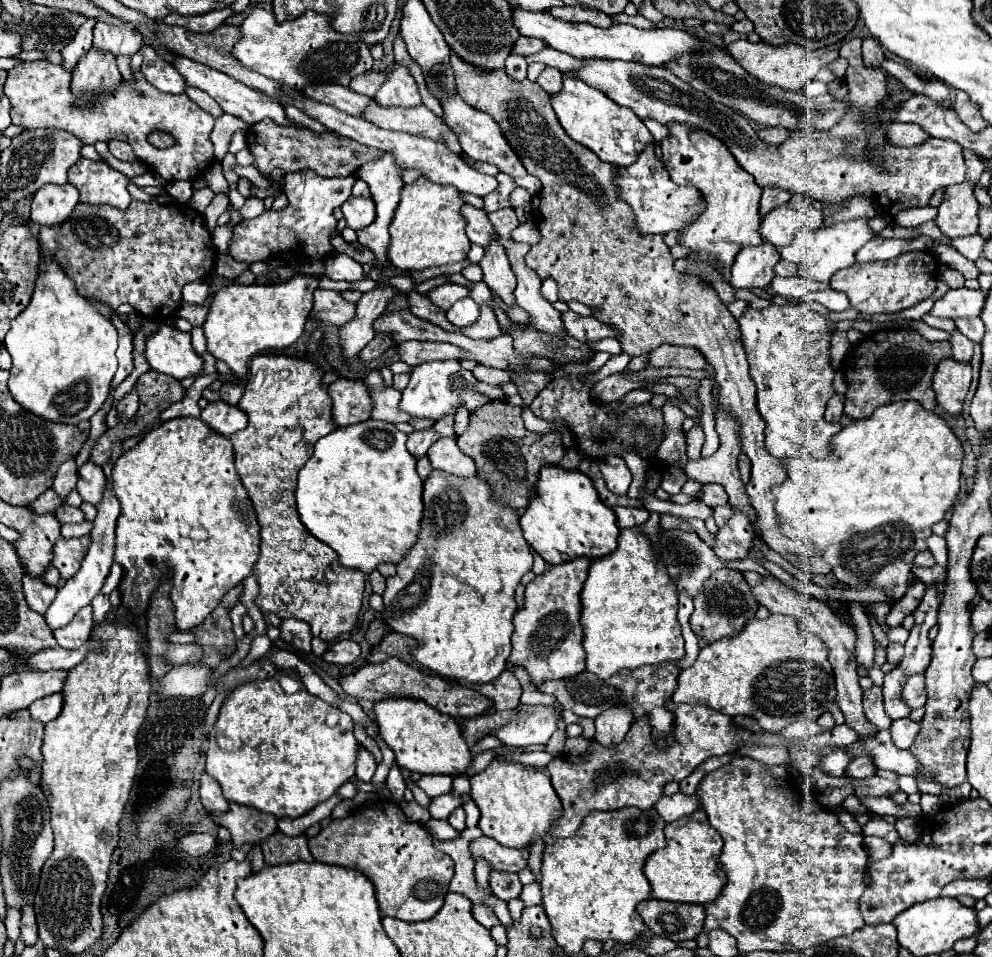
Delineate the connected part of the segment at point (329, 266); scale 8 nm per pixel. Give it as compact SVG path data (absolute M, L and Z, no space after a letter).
M337 254L325 260L325 276L331 280L361 280L365 276L363 266L347 254Z

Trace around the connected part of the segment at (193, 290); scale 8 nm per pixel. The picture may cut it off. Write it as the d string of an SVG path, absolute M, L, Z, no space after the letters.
M201 280L195 284L187 284L183 288L183 302L187 304L195 304L195 306L203 306L209 298L209 282Z

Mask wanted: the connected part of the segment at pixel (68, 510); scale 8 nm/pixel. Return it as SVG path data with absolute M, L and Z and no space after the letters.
M69 504L59 506L59 508L55 510L55 516L57 516L57 520L59 520L61 524L77 524L77 522L85 520L81 508L73 508L73 506L69 506Z

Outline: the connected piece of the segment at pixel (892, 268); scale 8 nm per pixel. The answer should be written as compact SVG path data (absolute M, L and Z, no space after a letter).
M911 250L885 262L853 264L845 270L839 270L829 284L833 290L847 294L851 306L862 314L893 314L915 306L917 302L929 298L935 292L937 268L939 262L935 254Z

